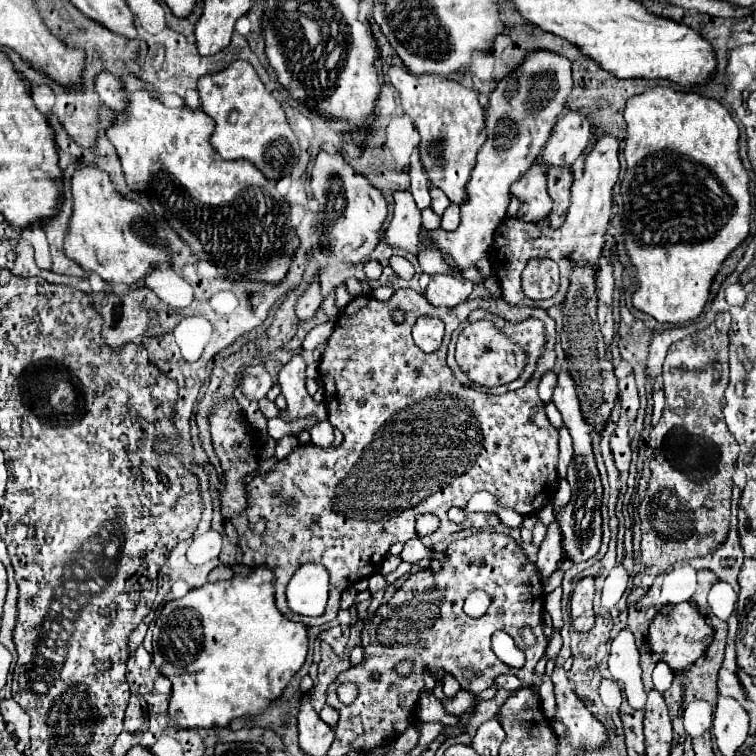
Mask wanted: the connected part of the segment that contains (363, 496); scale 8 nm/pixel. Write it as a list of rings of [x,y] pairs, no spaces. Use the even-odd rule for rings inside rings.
[[[397,289],[395,295],[393,295],[393,299],[391,299],[391,301],[385,301],[385,303],[383,303],[383,301],[377,301],[377,299],[373,299],[373,297],[367,297],[367,295],[359,295],[359,297],[355,297],[353,301],[349,301],[349,305],[339,313],[339,317],[337,317],[337,321],[335,321],[335,329],[333,329],[333,333],[331,333],[331,337],[329,337],[329,341],[327,341],[327,347],[325,347],[323,357],[321,357],[321,363],[319,363],[319,379],[321,379],[323,389],[325,389],[329,421],[333,423],[333,427],[337,427],[337,429],[343,433],[343,437],[345,437],[343,445],[339,445],[339,447],[319,447],[319,445],[313,445],[313,443],[311,443],[311,445],[297,445],[283,461],[279,461],[279,463],[275,465],[275,469],[271,469],[271,471],[267,471],[267,473],[255,475],[255,479],[247,485],[247,511],[231,521],[231,523],[235,525],[235,529],[237,529],[237,533],[239,533],[239,547],[241,547],[241,549],[243,549],[243,527],[245,527],[245,525],[243,525],[243,523],[245,523],[243,517],[247,519],[247,527],[253,527],[257,535],[261,533],[261,537],[263,537],[263,541],[265,541],[265,559],[267,559],[267,561],[243,561],[243,565],[247,565],[247,567],[271,567],[271,571],[275,571],[275,601],[277,601],[279,611],[281,611],[287,619],[291,619],[291,621],[301,621],[301,623],[307,623],[307,625],[322,625],[327,623],[327,621],[331,621],[331,619],[335,619],[335,615],[337,615],[337,611],[339,611],[339,601],[341,601],[343,591],[347,591],[349,587],[353,587],[359,579],[365,579],[365,577],[375,575],[375,571],[377,571],[377,569],[381,567],[381,563],[385,561],[385,557],[387,557],[391,545],[395,545],[395,543],[401,543],[401,545],[403,545],[405,541],[417,537],[417,531],[415,531],[417,515],[427,515],[427,513],[431,513],[431,515],[435,515],[435,517],[439,519],[439,529],[437,529],[433,535],[421,537],[421,541],[423,541],[423,545],[425,545],[427,549],[435,549],[435,545],[439,545],[441,541],[445,541],[447,537],[451,537],[453,533],[459,533],[459,531],[463,531],[463,529],[489,529],[489,527],[499,525],[497,513],[469,513],[467,519],[465,519],[461,525],[455,525],[455,523],[451,523],[451,521],[447,519],[447,509],[449,509],[449,507],[453,507],[453,505],[455,505],[455,507],[465,507],[465,505],[469,503],[469,499],[471,499],[475,493],[479,493],[479,491],[491,493],[491,495],[497,499],[499,505],[509,507],[509,509],[513,509],[513,511],[517,511],[517,513],[521,513],[521,515],[529,515],[529,513],[533,513],[533,511],[539,511],[547,501],[551,501],[551,497],[553,497],[553,493],[555,493],[555,489],[557,489],[557,479],[559,479],[559,477],[557,477],[559,433],[557,433],[557,429],[555,429],[555,427],[549,423],[549,419],[547,419],[545,403],[543,403],[543,401],[539,399],[539,395],[537,395],[537,383],[539,383],[539,377],[541,377],[545,371],[553,369],[553,363],[555,363],[553,343],[549,343],[549,341],[545,343],[545,351],[543,351],[543,355],[541,355],[539,361],[537,361],[535,373],[531,375],[531,379],[529,379],[521,389],[517,389],[517,391],[513,391],[513,393],[505,393],[505,395],[487,395],[487,393],[483,393],[483,391],[463,387],[463,385],[457,381],[457,377],[451,373],[451,369],[447,367],[445,355],[447,355],[447,345],[449,345],[449,341],[451,341],[451,333],[459,327],[459,323],[463,323],[463,321],[469,317],[471,311],[475,311],[475,309],[479,309],[479,307],[483,307],[483,309],[489,311],[493,315],[504,317],[507,321],[513,319],[513,316],[516,316],[513,314],[511,315],[511,312],[508,311],[508,307],[506,307],[506,302],[502,296],[499,298],[487,297],[482,299],[467,299],[465,303],[457,305],[455,309],[437,309],[437,307],[429,305],[427,299],[425,299],[421,293],[413,291],[413,289]],[[393,309],[401,309],[401,311],[403,311],[403,315],[405,315],[405,321],[403,321],[403,323],[395,323],[395,321],[393,321],[393,317],[391,317],[391,315],[393,315]],[[429,313],[433,313],[433,317],[439,317],[439,319],[445,323],[443,345],[441,345],[435,353],[423,353],[423,351],[413,343],[413,337],[411,337],[411,327],[415,325],[415,321],[417,321],[419,317],[423,317],[423,315],[429,315]],[[293,497],[295,497],[295,501],[299,503],[297,509],[295,509],[293,513],[281,511],[281,509],[279,509],[279,501],[293,499]],[[299,563],[319,563],[319,565],[327,567],[327,573],[329,573],[329,579],[331,579],[331,591],[329,591],[327,611],[325,611],[321,617],[311,617],[311,619],[309,619],[309,617],[301,617],[301,615],[293,615],[293,613],[289,615],[289,609],[287,609],[287,603],[285,603],[285,587],[287,587],[287,579],[295,573],[295,567],[299,567]]]

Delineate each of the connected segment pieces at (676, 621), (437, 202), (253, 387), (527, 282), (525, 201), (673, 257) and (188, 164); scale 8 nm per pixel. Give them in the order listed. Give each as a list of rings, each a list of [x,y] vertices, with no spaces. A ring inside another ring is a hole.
[[[679,603],[671,607],[671,613],[661,615],[657,613],[655,619],[649,625],[647,643],[651,651],[665,661],[673,671],[683,671],[685,667],[693,665],[709,647],[713,639],[713,627],[705,621],[705,617],[691,605],[691,603]]]
[[[436,187],[430,189],[431,209],[440,217],[443,215],[446,208],[450,205],[449,199],[446,195]]]
[[[253,365],[253,367],[247,367],[241,375],[241,383],[239,383],[239,389],[241,393],[251,399],[251,401],[261,401],[267,391],[271,389],[273,385],[273,379],[271,375],[265,371],[263,365]]]
[[[532,258],[521,275],[523,293],[529,299],[549,299],[559,289],[559,267],[549,258]]]
[[[533,163],[533,167],[511,185],[511,195],[515,195],[521,201],[521,209],[517,211],[517,215],[523,221],[541,221],[551,211],[551,197],[547,195],[547,179],[539,163]]]
[[[653,87],[641,95],[635,95],[627,101],[623,113],[627,124],[627,139],[624,149],[624,155],[631,155],[631,171],[623,177],[621,183],[621,197],[623,203],[629,205],[631,209],[623,209],[625,221],[623,225],[627,227],[625,233],[627,241],[633,241],[633,251],[627,251],[627,255],[631,257],[631,269],[633,269],[633,277],[635,277],[635,287],[633,287],[633,305],[641,311],[645,311],[647,315],[655,317],[659,323],[685,323],[685,321],[693,321],[695,317],[701,315],[707,299],[709,299],[709,285],[715,277],[715,273],[719,271],[719,267],[723,265],[725,257],[749,235],[749,215],[751,215],[751,195],[749,195],[749,175],[741,165],[739,159],[739,147],[737,147],[737,139],[739,139],[739,129],[735,125],[735,121],[731,119],[729,111],[715,99],[703,97],[699,93],[693,91],[675,91],[671,87]]]
[[[123,87],[123,93],[127,97],[127,107],[115,113],[115,121],[109,129],[105,129],[105,135],[117,149],[129,187],[137,193],[145,193],[151,203],[159,203],[169,227],[191,247],[193,255],[213,263],[225,277],[233,281],[281,281],[289,269],[289,257],[299,247],[299,239],[287,225],[287,201],[273,195],[273,187],[267,177],[249,161],[225,161],[215,153],[209,143],[213,119],[201,109],[189,109],[185,105],[169,109],[149,91],[127,91]]]

